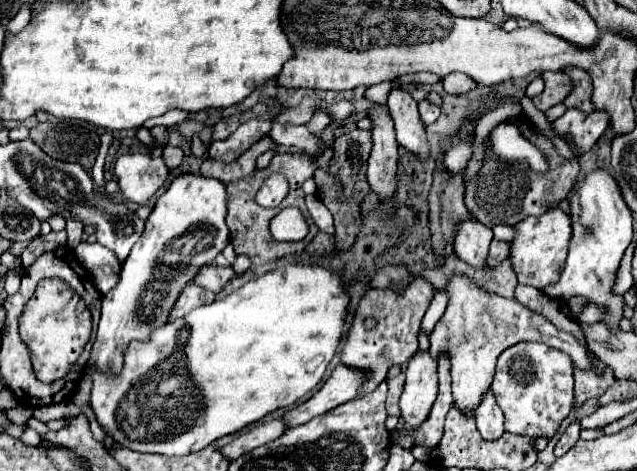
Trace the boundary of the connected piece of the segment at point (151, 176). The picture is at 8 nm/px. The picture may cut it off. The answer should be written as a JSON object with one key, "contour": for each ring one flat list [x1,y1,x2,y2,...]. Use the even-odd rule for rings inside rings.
{"contour":[[126,154,116,160,114,176,128,202,144,204,164,184,168,168,162,158,152,158,146,154]]}

